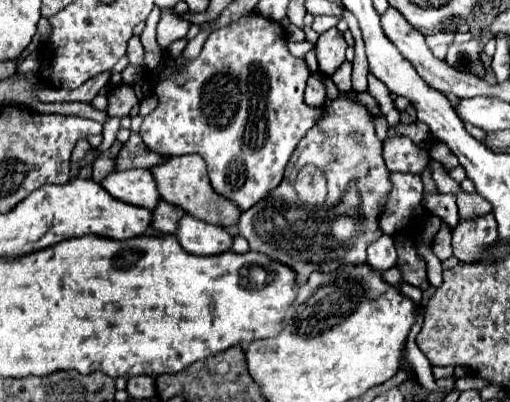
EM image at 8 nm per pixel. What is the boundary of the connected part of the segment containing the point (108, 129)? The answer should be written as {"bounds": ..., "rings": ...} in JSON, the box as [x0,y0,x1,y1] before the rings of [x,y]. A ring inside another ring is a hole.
{"bounds":[96,117,121,153],"rings":[[[111,117],[104,124],[104,128],[103,128],[103,132],[102,132],[103,141],[99,145],[99,147],[96,148],[96,150],[99,153],[106,151],[114,143],[117,132],[120,128],[120,120],[121,120],[121,118],[119,118],[119,117]]]}

